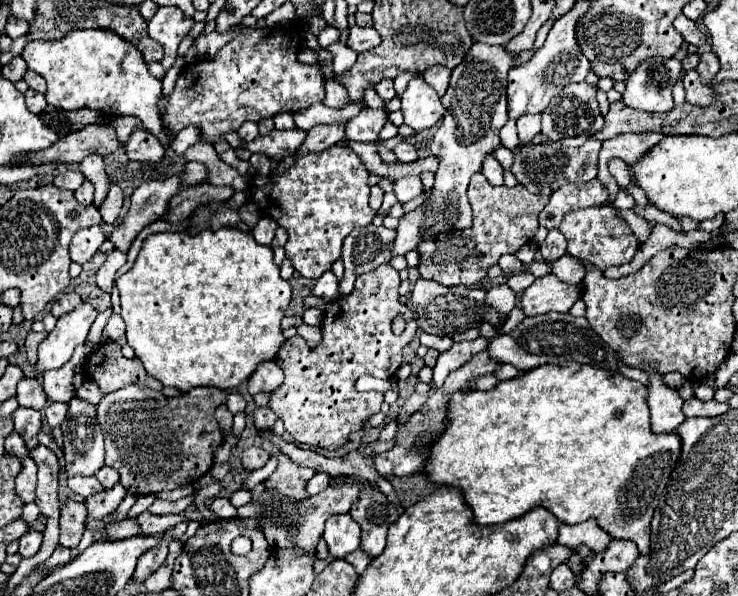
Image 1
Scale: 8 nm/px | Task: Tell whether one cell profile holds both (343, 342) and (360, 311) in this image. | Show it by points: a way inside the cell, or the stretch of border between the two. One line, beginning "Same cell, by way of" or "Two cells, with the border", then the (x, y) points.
Same cell, by way of (343, 321)

